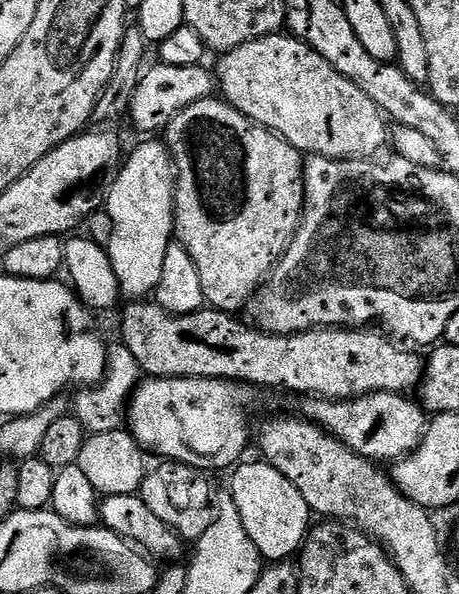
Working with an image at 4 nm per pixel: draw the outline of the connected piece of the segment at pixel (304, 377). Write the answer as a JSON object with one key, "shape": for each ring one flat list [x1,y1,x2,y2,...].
{"shape":[[153,300,129,302,126,307,121,314,120,341,135,356,142,375,151,378,224,378,254,388,270,386,300,396,340,400,379,392,405,394,423,377,423,358,400,350,392,337,377,328,318,328,298,334,267,334,224,310,202,308,194,314,169,314]]}

